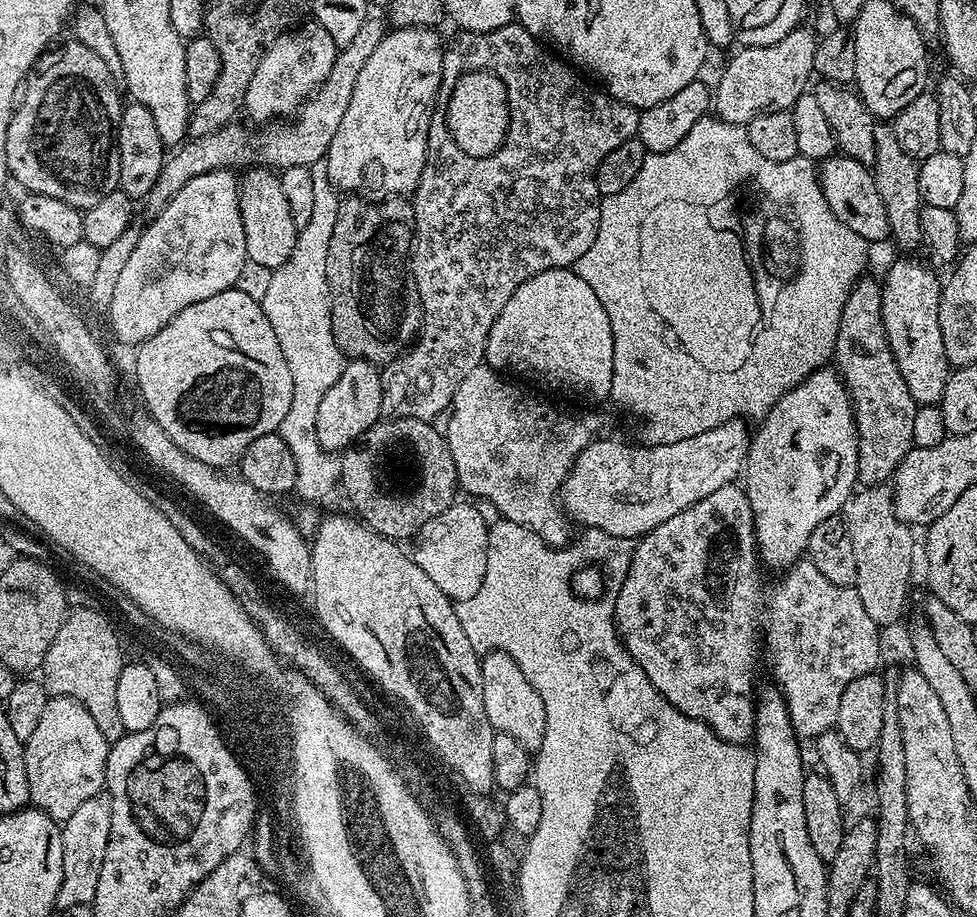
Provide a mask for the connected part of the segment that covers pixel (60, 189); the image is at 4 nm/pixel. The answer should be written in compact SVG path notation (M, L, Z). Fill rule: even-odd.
M75 38L69 39L69 44L59 44L49 47L36 59L22 85L6 130L6 162L11 179L28 188L24 190L29 193L58 198L70 206L87 210L98 206L106 194L120 187L116 128L122 111L121 89L118 80L94 50L87 49Z

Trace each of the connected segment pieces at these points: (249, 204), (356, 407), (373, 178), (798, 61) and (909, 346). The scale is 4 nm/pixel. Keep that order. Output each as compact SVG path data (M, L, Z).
M259 166L249 167L244 173L239 185L246 254L253 265L256 263L260 268L271 270L282 266L282 262L290 258L298 229L294 226L294 218L290 218L290 205L286 202L286 194L282 194L279 175L273 169Z
M349 359L345 363L342 378L338 378L338 382L334 382L334 386L330 386L330 390L326 390L322 403L318 405L316 433L318 442L325 452L339 453L349 444L359 440L365 430L374 426L376 421L381 419L382 382L380 374L381 369L377 365L365 360Z
M392 28L378 43L378 48L374 50L374 54L366 59L366 64L362 67L357 82L354 83L354 90L350 97L350 104L346 107L346 114L343 115L342 122L339 123L337 133L334 134L326 155L328 176L341 193L355 193L360 190L356 188L362 187L363 184L366 191L376 192L374 194L376 200L386 200L390 196L407 197L409 194L415 193L424 169L424 157L428 154L428 131L430 130L432 113L436 111L436 95L440 89L440 79L444 73L444 48L442 43L440 44L438 33L439 31L430 28Z
M797 26L786 38L770 46L741 47L740 52L732 56L732 61L724 68L720 81L714 84L714 112L719 119L731 124L747 126L754 118L771 112L786 112L795 105L795 100L809 87L808 79L813 79L814 54L816 53L817 33L812 33L805 26Z
M916 258L900 259L904 260L894 261L892 269L885 274L880 290L886 338L890 342L894 362L898 362L898 370L906 382L906 390L910 390L917 405L939 405L950 371L946 346L942 346L942 326L938 326L942 280L926 265L912 260Z

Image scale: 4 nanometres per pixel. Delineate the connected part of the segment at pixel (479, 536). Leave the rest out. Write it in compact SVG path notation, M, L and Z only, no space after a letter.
M454 502L438 518L430 518L426 526L422 526L414 537L416 549L411 549L410 555L418 566L430 577L442 594L449 596L453 602L459 602L466 598L474 598L478 594L478 586L482 586L482 578L486 574L486 550L488 549L489 521L484 521L484 516L472 504L460 504Z

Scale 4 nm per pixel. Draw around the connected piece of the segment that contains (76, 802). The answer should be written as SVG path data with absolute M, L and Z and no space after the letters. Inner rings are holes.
M54 696L48 699L38 727L34 729L34 734L30 734L28 740L23 741L23 746L31 807L45 812L50 819L63 822L70 818L70 814L74 814L74 810L78 810L78 806L82 806L82 802L86 802L86 798L94 798L105 791L104 775L110 742L102 738L102 730L98 730L94 718L90 718L90 710L86 710L82 702L69 696Z

